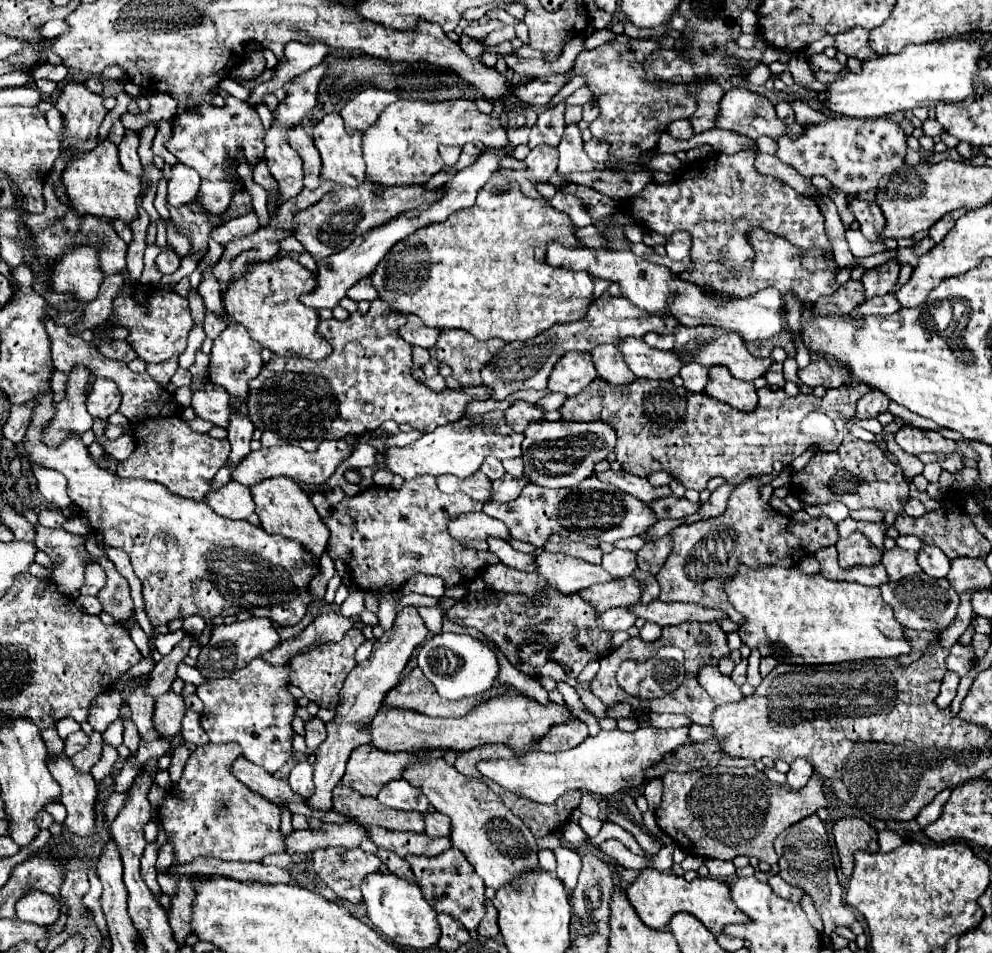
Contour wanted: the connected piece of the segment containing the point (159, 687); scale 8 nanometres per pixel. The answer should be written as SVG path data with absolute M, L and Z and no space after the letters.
M185 632L185 638L179 644L175 644L175 648L167 656L163 656L161 662L157 662L155 670L151 672L151 682L147 686L149 696L157 698L159 694L165 694L171 690L171 684L177 678L177 666L185 660L193 642L195 642L195 636Z

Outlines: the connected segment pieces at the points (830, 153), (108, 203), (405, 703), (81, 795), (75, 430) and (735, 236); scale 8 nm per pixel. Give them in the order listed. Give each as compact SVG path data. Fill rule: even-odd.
M831 118L823 124L807 126L805 134L797 140L783 136L777 144L777 158L781 162L793 166L807 178L815 174L825 176L847 194L875 190L885 174L901 168L907 154L907 134L899 122L889 118Z
M101 142L93 152L81 154L79 158L73 158L73 162L63 172L63 182L67 186L67 194L71 204L81 216L95 216L95 218L107 218L107 220L121 220L125 224L131 224L137 218L137 196L141 192L141 178L127 174L117 156L117 146L113 142Z
M415 668L393 688L387 692L383 706L387 708L409 708L413 712L421 712L425 716L465 716L471 708L479 706L473 700L449 702L443 700L437 690L424 676L420 668Z
M65 754L55 758L49 756L47 764L53 778L61 784L61 802L67 808L65 826L81 838L97 836L95 810L93 810L97 786L93 776L79 772L71 762L71 758Z
M81 366L69 374L67 396L63 402L55 404L55 416L41 438L43 444L57 446L67 440L69 434L83 434L91 430L93 416L89 416L85 408L85 390L89 386L89 380L91 374L87 372L87 368Z
M741 150L735 154L713 154L705 158L705 166L695 166L689 174L683 174L671 184L657 184L651 182L639 192L633 202L627 206L627 212L637 220L639 224L647 224L647 230L659 232L663 236L669 236L675 230L687 230L693 236L693 248L691 248L691 260L697 264L707 264L711 260L725 262L729 268L735 270L749 270L753 260L753 248L747 242L747 232L751 228L763 228L767 232L775 232L777 236L787 238L797 248L827 248L831 250L831 244L825 234L825 220L815 204L813 198L807 198L781 180L773 176L763 176L753 166L755 154L751 150Z

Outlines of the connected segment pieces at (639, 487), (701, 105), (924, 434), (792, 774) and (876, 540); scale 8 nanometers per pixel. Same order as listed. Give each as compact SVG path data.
M607 470L603 474L595 474L597 478L621 488L623 492L643 500L643 502L653 502L659 500L661 496L669 496L671 488L669 486L651 486L647 478L641 476L633 476L629 472L615 472L615 470Z
M701 78L699 92L697 92L697 110L689 118L697 134L715 128L717 108L719 108L719 102L721 102L723 94L725 94L725 90L719 84Z
M905 426L903 430L899 430L897 444L909 454L921 454L921 452L951 454L951 452L955 452L953 440L947 440L937 432L915 428L915 426Z
M797 758L797 760L791 764L791 770L787 772L787 784L789 784L793 790L799 790L799 788L803 788L803 786L809 782L811 774L813 774L811 764L809 764L807 760L803 760L803 758Z
M845 520L841 522L843 526L853 526L853 528L865 528L865 536L879 548L883 548L883 540L885 540L885 532L887 532L887 524L885 522L879 522L879 524L871 524L871 522L855 522L855 520Z

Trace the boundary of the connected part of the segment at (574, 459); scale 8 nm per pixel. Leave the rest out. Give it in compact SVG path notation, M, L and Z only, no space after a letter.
M539 422L531 424L525 432L523 440L523 476L513 478L505 474L501 480L493 482L493 500L497 502L513 502L525 484L537 484L545 488L573 488L585 478L593 476L593 468L597 462L605 460L615 448L615 432L609 424L595 422Z

